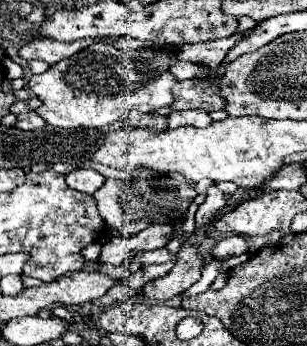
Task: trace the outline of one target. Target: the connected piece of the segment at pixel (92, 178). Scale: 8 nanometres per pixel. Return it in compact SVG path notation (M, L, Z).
M76 169L66 175L68 187L82 191L82 193L96 193L104 185L104 175L100 175L94 169Z

